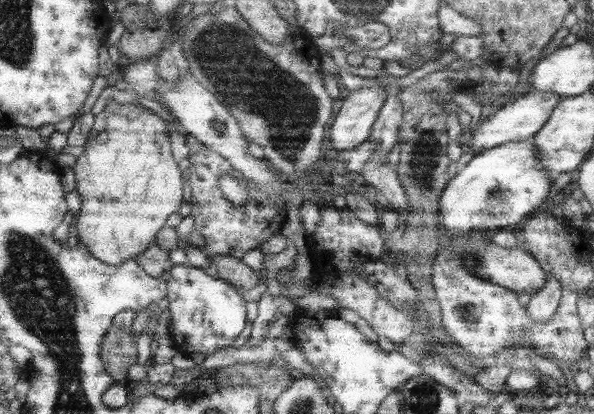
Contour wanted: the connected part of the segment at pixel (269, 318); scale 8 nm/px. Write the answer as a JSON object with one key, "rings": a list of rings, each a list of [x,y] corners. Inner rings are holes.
{"rings":[[[265,291],[258,302],[258,316],[253,321],[253,329],[247,341],[250,346],[258,346],[262,342],[266,330],[278,316],[290,315],[296,310],[296,301],[292,301],[287,295],[276,296]]]}

